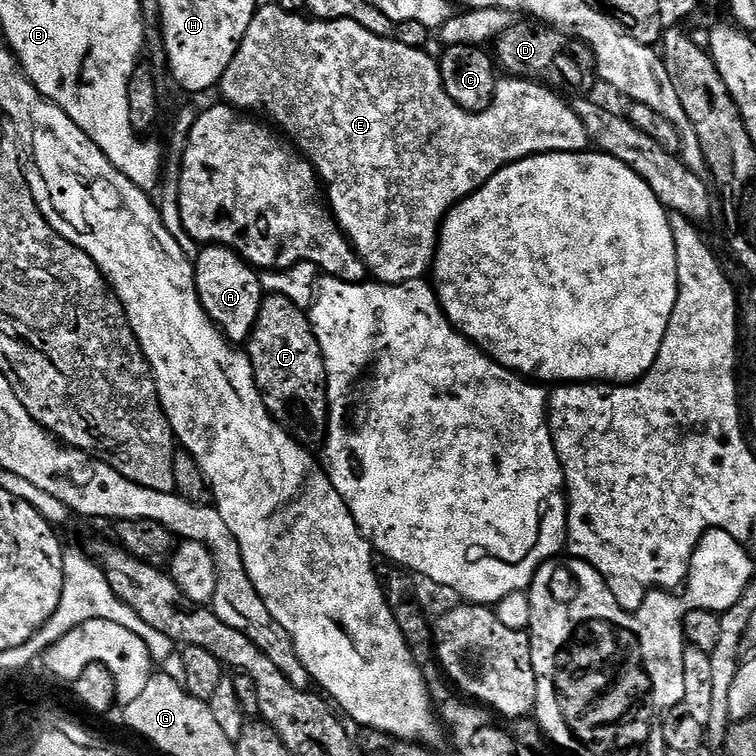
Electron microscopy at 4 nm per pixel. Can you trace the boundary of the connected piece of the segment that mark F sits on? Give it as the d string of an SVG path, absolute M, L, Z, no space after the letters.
M265 295L264 299L260 301L258 318L254 322L252 332L246 341L246 351L252 363L254 382L262 394L262 402L268 413L299 444L305 446L323 445L324 433L328 431L328 383L324 381L326 366L322 358L322 350L318 346L318 338L314 338L309 313L296 306L294 302L290 302L288 298Z

